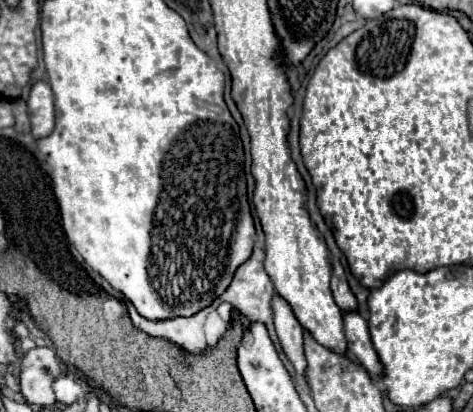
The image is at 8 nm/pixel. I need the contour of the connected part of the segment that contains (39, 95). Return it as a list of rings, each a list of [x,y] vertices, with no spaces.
[[[37,81],[31,85],[27,107],[31,117],[33,137],[41,139],[49,135],[55,125],[55,115],[53,115],[53,91],[47,81]]]

